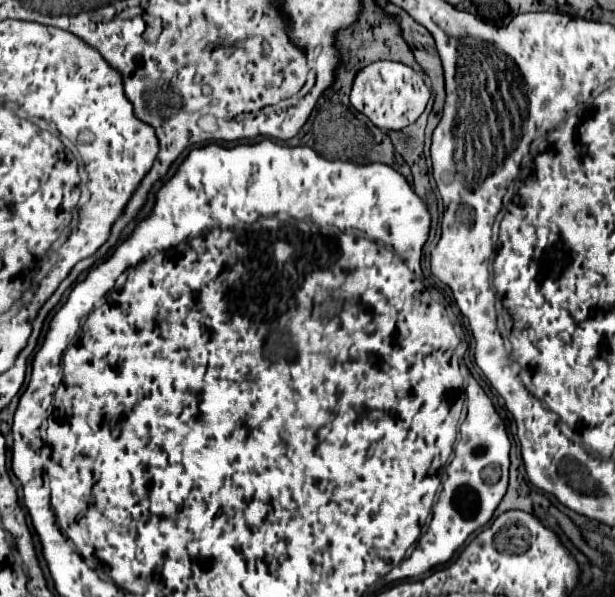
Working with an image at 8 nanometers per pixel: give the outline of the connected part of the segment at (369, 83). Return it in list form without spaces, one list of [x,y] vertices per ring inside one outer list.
[[[374,62],[366,66],[356,74],[351,89],[352,106],[384,130],[402,130],[414,124],[424,112],[428,100],[430,92],[422,74],[400,62]]]

